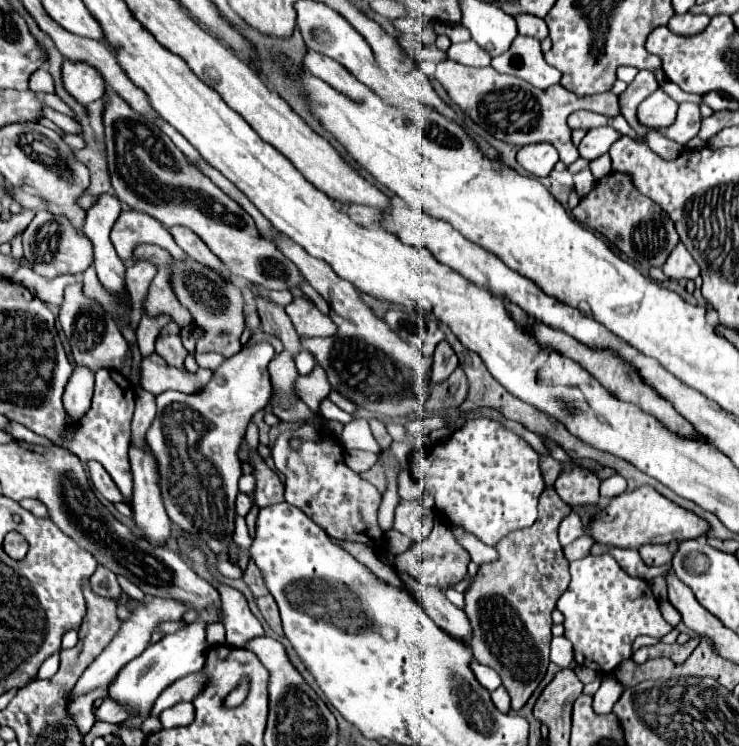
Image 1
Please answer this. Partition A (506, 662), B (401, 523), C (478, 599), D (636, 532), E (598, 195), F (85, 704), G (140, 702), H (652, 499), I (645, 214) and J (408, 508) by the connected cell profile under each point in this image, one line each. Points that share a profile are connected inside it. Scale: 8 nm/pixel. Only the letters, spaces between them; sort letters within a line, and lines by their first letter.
A C
B J
D H
E I
F
G

